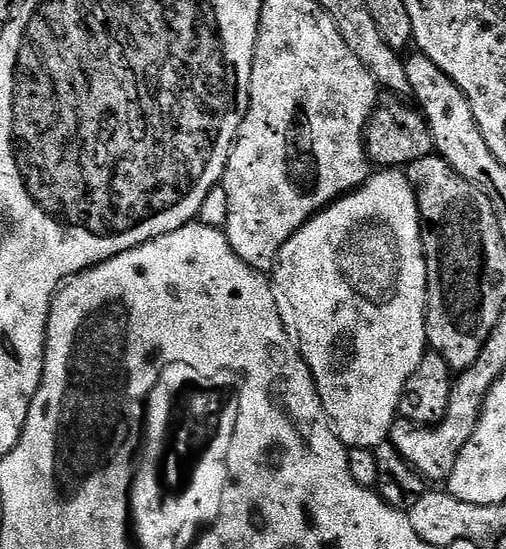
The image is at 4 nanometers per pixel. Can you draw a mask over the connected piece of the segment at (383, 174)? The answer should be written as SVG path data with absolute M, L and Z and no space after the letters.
M376 171L359 189L351 192L346 197L341 197L334 204L323 209L312 217L299 231L290 238L280 249L279 258L274 266L274 292L276 306L283 317L285 326L298 346L298 352L308 364L320 401L328 413L328 420L332 428L340 436L342 444L349 450L370 449L375 450L389 440L392 425L398 420L402 391L408 381L416 373L418 363L422 363L424 354L429 348L426 335L426 315L428 314L428 268L424 258L424 238L422 236L422 222L420 208L416 202L416 193L407 176L400 171Z

